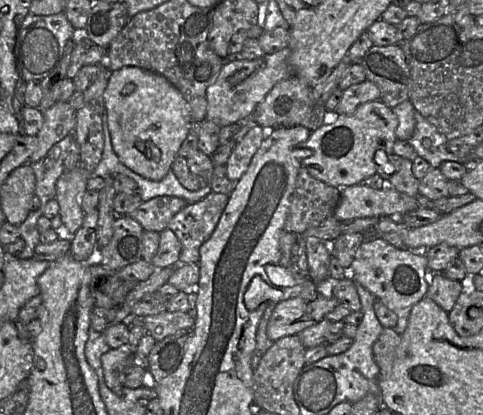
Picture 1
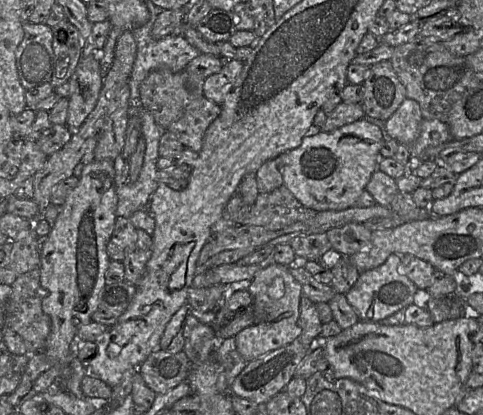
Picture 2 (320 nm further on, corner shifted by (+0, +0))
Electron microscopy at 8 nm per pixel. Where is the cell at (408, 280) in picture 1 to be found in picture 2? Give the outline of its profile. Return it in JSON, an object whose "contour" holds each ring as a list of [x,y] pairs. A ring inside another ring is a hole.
{"contour":[[[391,254],[379,267],[360,273],[357,282],[345,294],[360,321],[380,322],[400,309],[413,304],[418,288],[403,274],[401,258],[398,254]]]}

